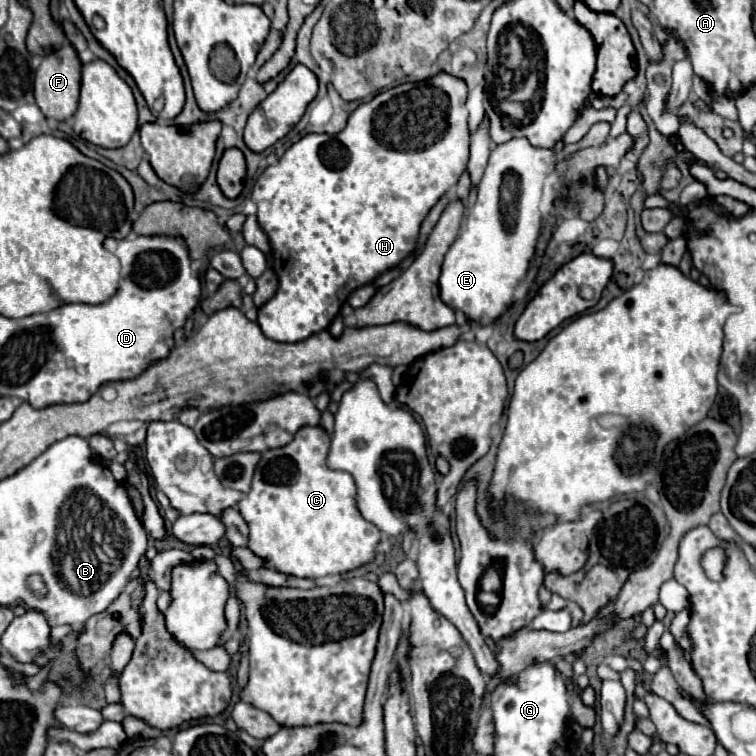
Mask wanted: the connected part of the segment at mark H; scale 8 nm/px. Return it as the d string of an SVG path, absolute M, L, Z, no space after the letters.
M445 72L419 84L399 84L359 104L339 134L307 134L287 148L277 164L263 170L251 198L257 204L259 224L271 240L273 270L279 278L275 296L259 308L257 322L267 338L299 342L325 330L353 290L395 268L415 248L421 222L467 168L469 112L465 98L465 82Z

